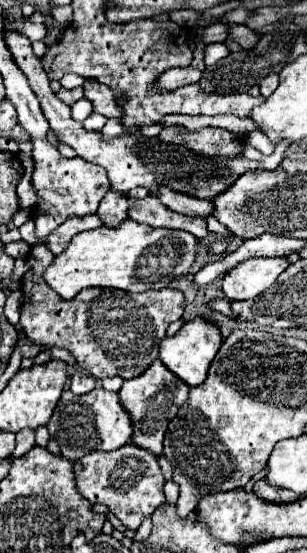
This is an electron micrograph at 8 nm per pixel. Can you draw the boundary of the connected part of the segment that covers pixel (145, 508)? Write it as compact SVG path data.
M131 443L111 453L107 451L89 453L73 463L73 471L77 491L91 503L103 503L105 507L109 507L109 511L113 511L115 517L131 531L139 529L141 521L145 517L151 517L153 511L165 503L163 493L165 477L161 473L157 457Z

